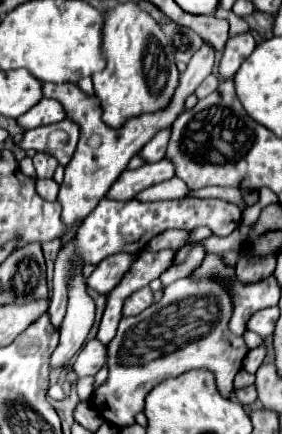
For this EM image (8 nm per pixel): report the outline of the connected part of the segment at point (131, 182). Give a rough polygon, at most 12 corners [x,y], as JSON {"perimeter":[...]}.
{"perimeter":[[169,159],[125,169],[107,199],[133,199],[139,191],[175,177]]}

